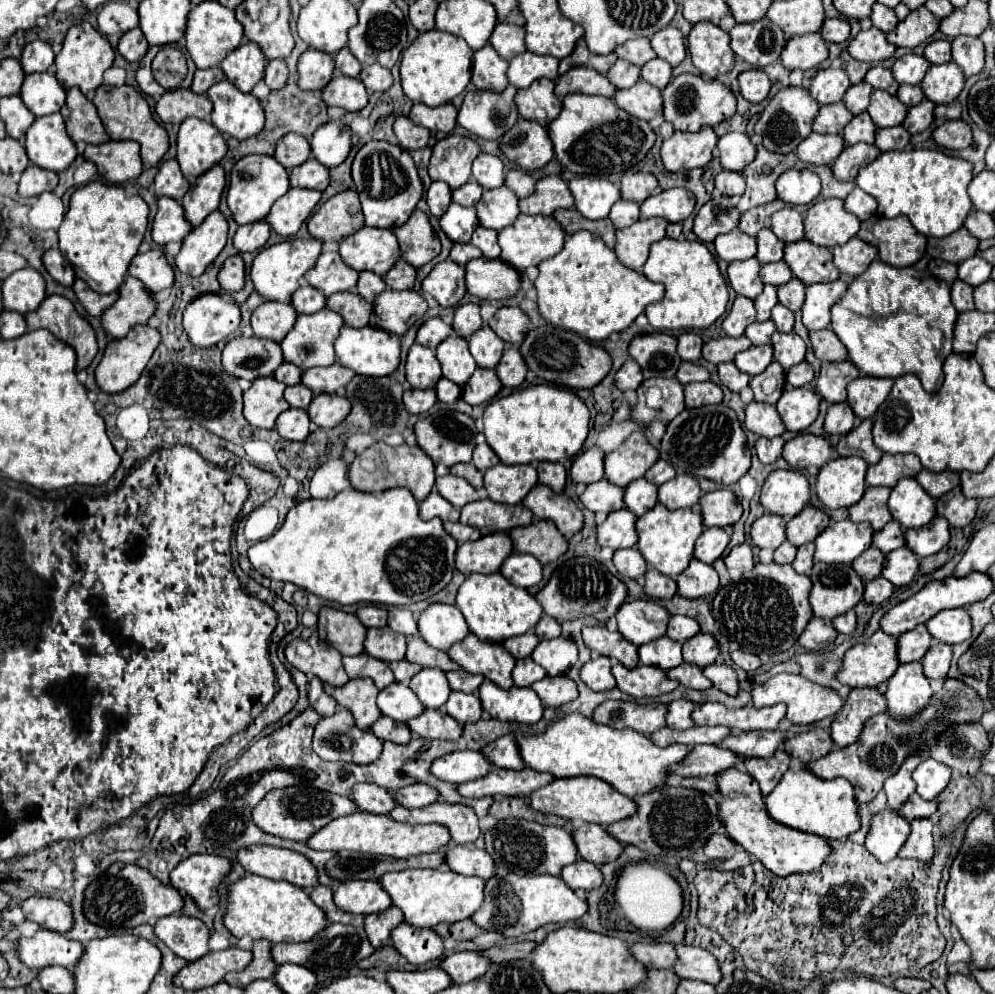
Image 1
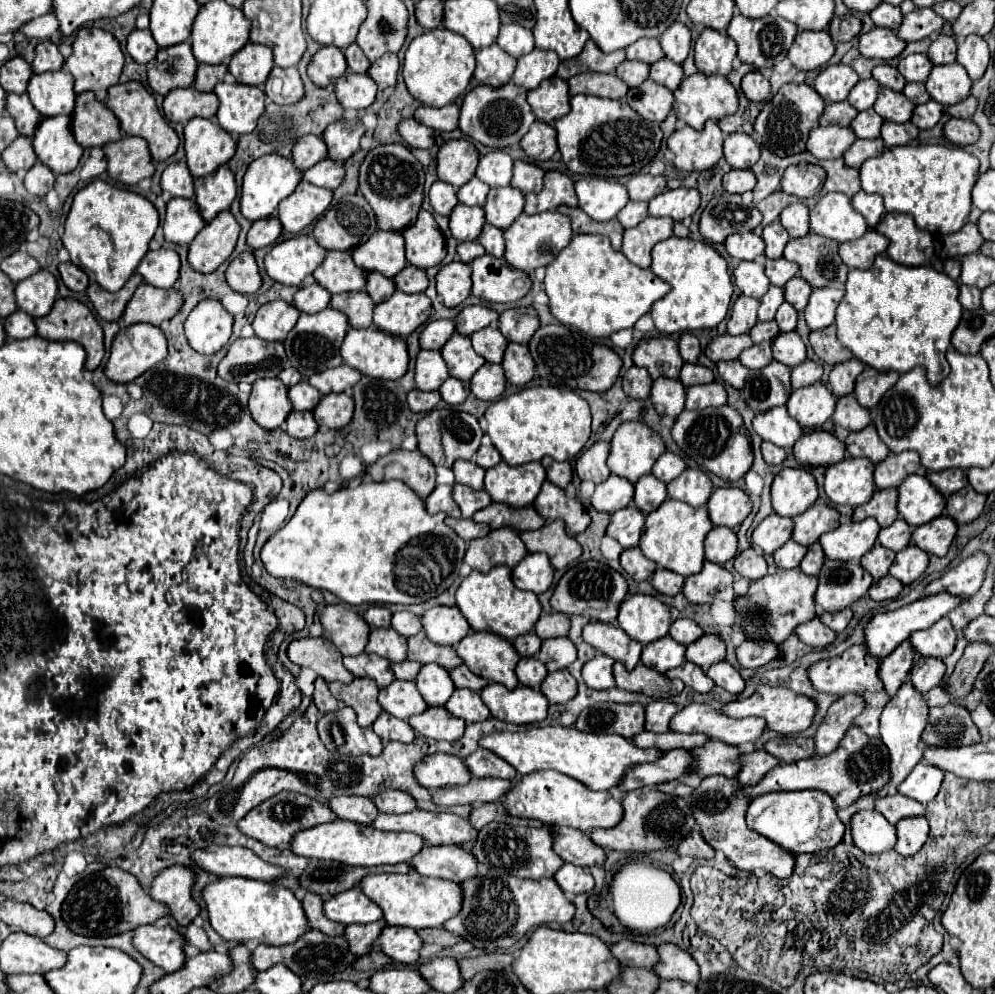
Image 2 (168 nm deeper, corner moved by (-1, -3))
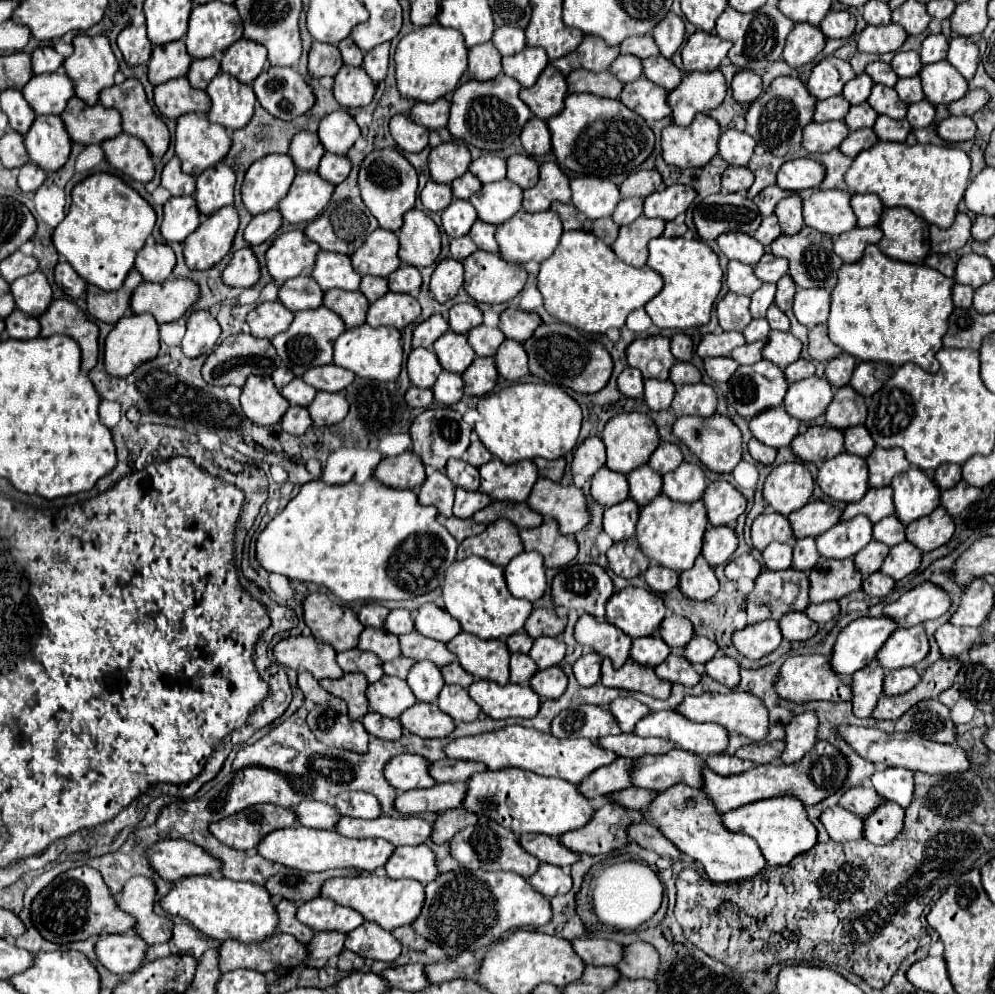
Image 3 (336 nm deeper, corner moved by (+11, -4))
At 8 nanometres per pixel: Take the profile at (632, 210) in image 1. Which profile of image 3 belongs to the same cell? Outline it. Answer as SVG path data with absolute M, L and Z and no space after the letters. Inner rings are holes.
M641 197L621 199L615 213L613 213L613 221L621 227L621 225L633 223L639 215L643 215L643 199Z

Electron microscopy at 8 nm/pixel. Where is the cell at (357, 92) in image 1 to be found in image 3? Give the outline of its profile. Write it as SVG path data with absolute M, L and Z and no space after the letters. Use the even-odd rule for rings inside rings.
M349 65L341 67L341 71L335 77L335 85L333 85L335 99L345 109L369 105L375 95L375 89L377 85L369 79L363 67L349 67Z

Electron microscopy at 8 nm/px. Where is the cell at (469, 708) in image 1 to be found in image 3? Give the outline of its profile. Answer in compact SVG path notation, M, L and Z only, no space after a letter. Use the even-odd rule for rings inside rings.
M445 685L439 695L439 709L451 715L455 721L471 723L479 717L481 707L469 697L467 689L457 685Z

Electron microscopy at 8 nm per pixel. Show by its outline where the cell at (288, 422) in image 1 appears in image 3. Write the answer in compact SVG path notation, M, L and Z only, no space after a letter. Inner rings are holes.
M291 405L287 409L287 413L283 415L281 419L281 425L287 433L291 435L303 435L309 427L311 427L311 417L309 417L309 411L305 407L297 407L297 405Z

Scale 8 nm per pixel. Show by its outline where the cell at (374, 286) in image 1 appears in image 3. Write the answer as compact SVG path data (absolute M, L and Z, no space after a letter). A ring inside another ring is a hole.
M365 275L365 277L361 279L359 291L373 303L373 301L377 301L379 297L383 297L383 295L389 291L387 279L385 279L385 277L369 277L369 275Z

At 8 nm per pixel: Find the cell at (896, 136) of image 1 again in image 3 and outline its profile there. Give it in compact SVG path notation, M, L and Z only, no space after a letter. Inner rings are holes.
M879 115L873 125L873 131L881 141L905 141L905 137L911 131L911 125L907 119L897 121L897 119L889 119L887 115Z

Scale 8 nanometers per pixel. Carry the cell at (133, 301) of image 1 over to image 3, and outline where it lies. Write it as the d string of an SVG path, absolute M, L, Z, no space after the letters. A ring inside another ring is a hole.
M169 277L163 285L143 281L131 299L133 313L153 313L159 323L181 319L201 297L199 285L191 279Z

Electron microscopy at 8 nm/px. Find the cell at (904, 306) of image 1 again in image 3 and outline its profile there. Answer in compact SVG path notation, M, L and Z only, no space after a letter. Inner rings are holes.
M869 245L865 255L857 263L843 263L839 271L839 281L831 293L831 313L829 313L829 339L839 345L847 355L859 361L885 361L893 367L901 367L911 361L923 367L927 373L939 369L935 353L943 347L941 337L947 331L947 319L955 305L951 301L953 279L941 275L937 269L915 263L901 263L885 257L877 245Z

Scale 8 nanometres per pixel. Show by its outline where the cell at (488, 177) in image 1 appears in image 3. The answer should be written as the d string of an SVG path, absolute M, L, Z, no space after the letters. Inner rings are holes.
M483 153L479 155L469 171L481 181L481 183L493 183L505 179L505 159L495 155L495 153Z

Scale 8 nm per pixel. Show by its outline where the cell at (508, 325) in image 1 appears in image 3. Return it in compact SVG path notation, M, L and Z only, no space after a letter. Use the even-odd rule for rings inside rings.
M509 307L503 311L501 315L501 323L499 329L515 341L525 341L529 339L529 335L533 335L533 331L541 325L541 317L533 311L523 311L523 309L515 309Z

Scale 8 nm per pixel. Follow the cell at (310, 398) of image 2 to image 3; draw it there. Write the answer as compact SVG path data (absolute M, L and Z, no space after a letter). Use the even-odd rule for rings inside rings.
M295 377L289 385L285 385L285 387L281 389L281 395L283 395L289 403L301 405L301 407L307 407L307 405L315 399L315 393L317 393L317 389L311 387L311 385L307 385L301 377Z

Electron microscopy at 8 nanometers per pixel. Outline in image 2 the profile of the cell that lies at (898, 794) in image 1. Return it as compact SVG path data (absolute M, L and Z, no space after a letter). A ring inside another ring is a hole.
M905 680L901 684L901 688L897 690L897 694L887 702L883 714L881 714L881 738L885 742L885 746L889 748L891 754L891 784L893 788L897 788L913 770L913 766L917 762L921 762L921 734L925 730L925 722L929 720L929 706L927 700L923 698L923 694L919 690L913 690L913 684L909 680Z

